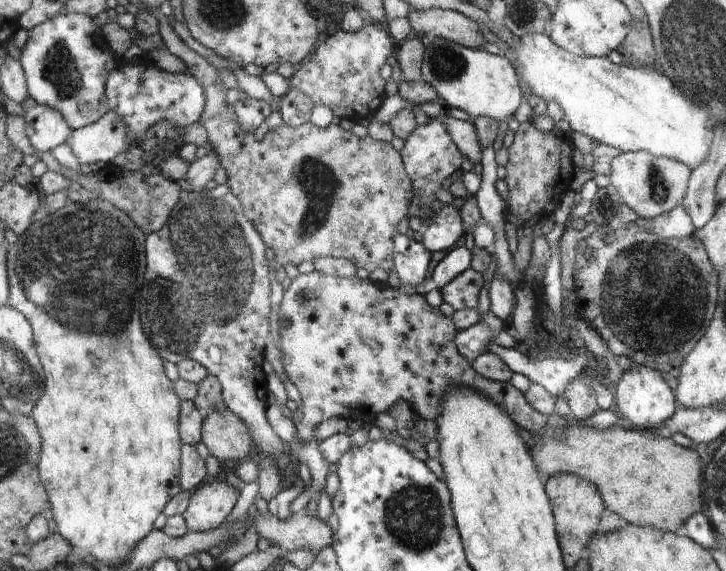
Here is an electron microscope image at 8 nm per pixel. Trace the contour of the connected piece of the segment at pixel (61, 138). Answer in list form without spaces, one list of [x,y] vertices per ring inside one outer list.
[[[36,105],[24,114],[27,136],[40,152],[53,152],[70,141],[76,129],[65,113],[52,106]]]

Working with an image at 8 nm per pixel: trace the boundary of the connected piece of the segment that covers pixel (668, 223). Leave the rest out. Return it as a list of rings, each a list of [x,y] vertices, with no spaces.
[[[682,206],[673,208],[672,211],[665,212],[664,215],[656,218],[641,220],[639,223],[660,240],[688,238],[696,232],[688,212]]]

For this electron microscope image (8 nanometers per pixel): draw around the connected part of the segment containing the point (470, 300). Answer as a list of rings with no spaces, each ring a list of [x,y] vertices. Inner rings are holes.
[[[472,267],[448,282],[440,291],[443,302],[458,309],[475,309],[478,306],[478,294],[482,290],[482,276]]]

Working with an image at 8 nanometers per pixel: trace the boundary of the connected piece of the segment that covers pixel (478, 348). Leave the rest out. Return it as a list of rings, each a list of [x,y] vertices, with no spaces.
[[[480,321],[466,330],[461,330],[455,340],[455,346],[458,348],[458,352],[461,352],[462,356],[471,363],[482,352],[486,352],[486,346],[490,342],[494,343],[496,336],[498,334],[494,335],[490,328],[483,321]]]

